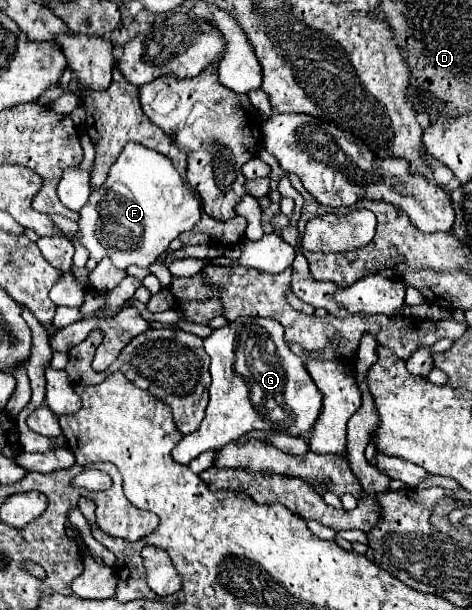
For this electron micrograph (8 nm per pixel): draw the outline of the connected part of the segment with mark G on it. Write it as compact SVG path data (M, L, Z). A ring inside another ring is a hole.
M241 317L233 323L227 323L221 329L213 329L209 337L203 339L205 353L211 357L211 387L209 387L209 407L205 411L205 419L195 433L183 435L177 447L173 449L173 459L181 465L189 465L199 453L215 451L223 445L243 437L249 431L265 431L275 429L285 431L289 435L303 435L309 431L321 411L321 393L313 385L313 379L307 375L303 359L293 355L283 341L283 327L273 319L263 317ZM241 371L249 371L249 387L247 379Z

